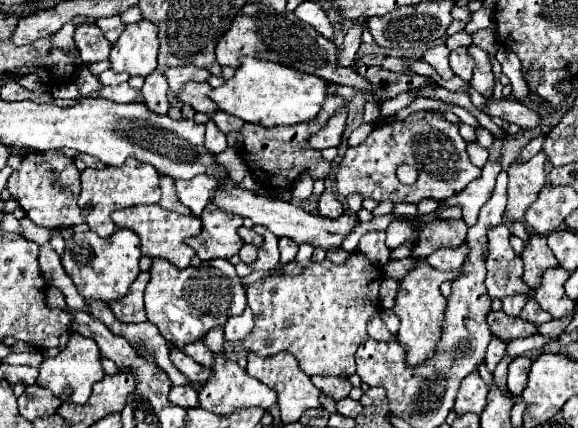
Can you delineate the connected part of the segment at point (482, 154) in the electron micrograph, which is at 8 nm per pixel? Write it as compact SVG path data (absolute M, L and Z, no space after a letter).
M468 143L468 155L476 167L484 167L488 161L488 151L482 149L478 143Z

